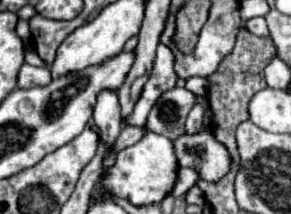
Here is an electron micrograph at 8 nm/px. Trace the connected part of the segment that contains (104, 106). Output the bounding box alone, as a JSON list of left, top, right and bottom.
[94,90,122,144]

